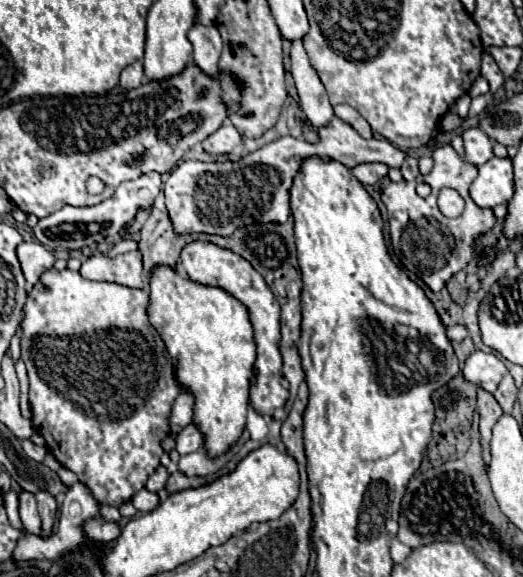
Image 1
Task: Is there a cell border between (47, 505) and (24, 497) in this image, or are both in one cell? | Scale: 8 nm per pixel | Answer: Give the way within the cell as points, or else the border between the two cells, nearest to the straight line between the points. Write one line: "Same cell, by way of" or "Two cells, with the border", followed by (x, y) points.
Two cells, with the border (34, 493), (35, 500), (38, 504), (38, 511), (40, 517), (42, 518), (42, 532), (40, 536)

